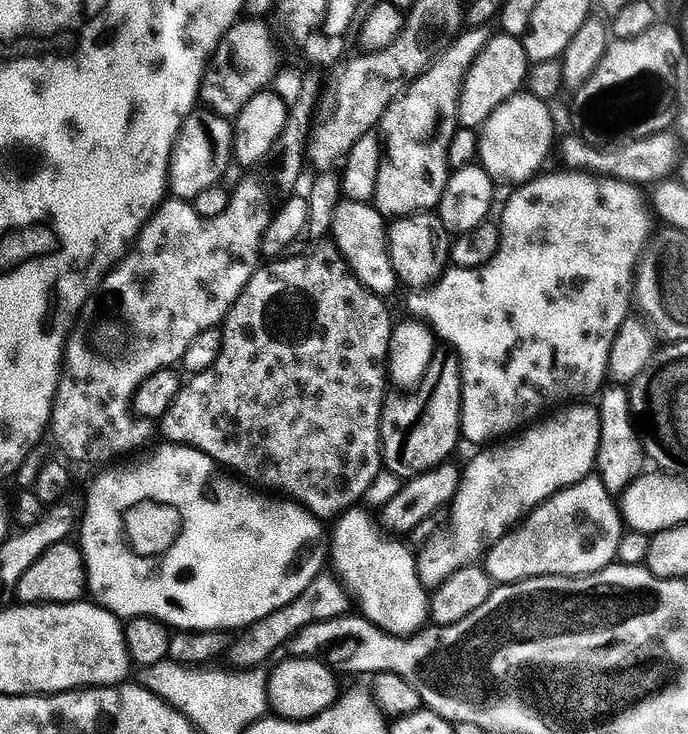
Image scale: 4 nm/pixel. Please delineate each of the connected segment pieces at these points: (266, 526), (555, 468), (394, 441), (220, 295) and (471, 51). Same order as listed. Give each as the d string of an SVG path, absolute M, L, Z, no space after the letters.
M167 442L161 443L161 448L157 452L149 454L145 460L140 460L137 464L132 464L129 468L116 468L120 466L109 467L96 482L96 485L92 488L92 493L88 496L88 509L82 512L82 523L78 528L78 536L80 534L80 540L78 539L78 547L84 554L84 565L88 567L88 592L91 599L100 607L105 608L108 612L111 612L113 616L117 618L123 618L125 621L136 620L140 616L149 616L152 620L160 620L163 624L167 624L169 629L183 630L185 632L205 632L206 630L243 630L248 627L249 624L258 622L262 618L266 618L270 614L274 614L274 610L278 610L282 606L286 606L290 602L294 602L294 598L298 598L298 594L302 594L302 590L306 590L306 586L310 586L310 582L314 582L316 576L321 575L323 564L326 564L326 528L324 528L319 519L313 516L307 508L287 499L287 498L275 498L271 500L271 495L261 494L255 487L249 486L247 483L241 482L235 475L229 474L225 469L221 468L215 460L211 460L206 454L202 454L198 450L193 448L187 448L185 444L169 444Z
M588 406L565 407L553 415L557 415L553 420L533 423L516 438L521 440L500 442L477 451L480 453L473 458L468 470L463 471L460 489L454 499L456 509L452 512L450 527L455 531L456 544L444 548L448 556L418 556L420 580L425 588L434 590L450 573L469 567L483 540L495 542L502 539L555 492L593 475L600 449L600 410L596 406L584 407Z
M440 346L433 354L422 382L416 385L414 391L411 394L401 395L404 396L401 400L389 399L385 403L380 423L380 443L382 445L382 464L387 471L394 473L398 478L419 478L451 457L448 455L455 450L456 443L461 443L462 440L460 411L464 405L463 385L460 355L451 347Z
M244 180L232 192L232 201L226 210L226 214L222 214L213 220L203 220L195 210L191 203L186 200L178 200L175 198L165 199L164 203L152 213L152 217L148 219L148 223L140 229L140 235L136 237L131 245L130 251L125 255L124 259L100 281L99 288L88 298L87 304L80 309L78 319L66 341L64 350L64 362L62 365L62 375L60 385L56 391L56 399L52 406L52 422L50 425L51 435L56 435L56 440L60 443L60 448L69 456L69 461L77 460L80 464L104 464L116 462L119 456L124 456L127 452L136 452L148 439L152 436L153 425L149 421L141 420L130 415L130 405L132 398L137 390L142 386L142 382L146 382L146 378L150 378L155 372L163 372L171 369L173 366L179 365L183 361L186 350L190 350L190 342L194 342L194 338L198 338L198 334L202 334L211 328L220 328L224 319L228 317L229 310L234 306L234 302L242 294L242 290L250 282L250 278L255 274L258 267L256 256L260 252L260 244L264 241L264 232L268 228L270 212L263 208L262 203L266 200L265 194L261 188L252 180Z
M469 27L460 32L386 110L378 125L383 144L374 197L374 206L381 216L399 218L439 209L450 175L448 151L458 127L464 79L488 45L488 31L487 27Z

